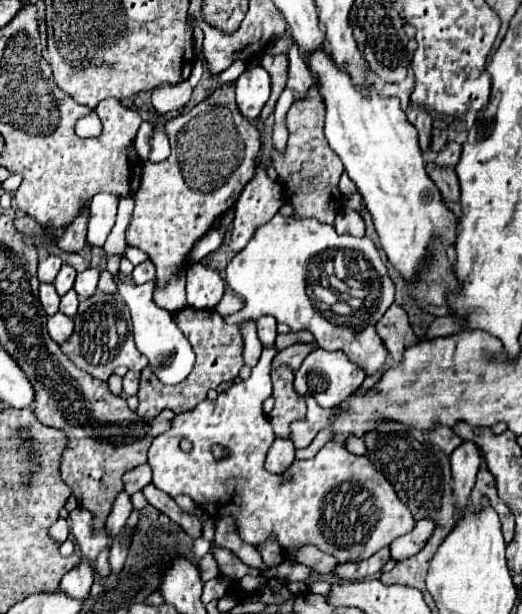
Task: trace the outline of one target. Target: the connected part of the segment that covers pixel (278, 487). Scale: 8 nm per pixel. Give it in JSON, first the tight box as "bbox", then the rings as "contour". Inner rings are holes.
{"bbox":[149,347,415,561],"contour":[[[263,347],[259,363],[253,367],[251,377],[243,383],[235,383],[227,391],[223,391],[217,401],[201,401],[193,411],[185,415],[177,415],[173,419],[173,427],[159,435],[149,449],[149,467],[153,471],[153,485],[163,493],[189,495],[197,505],[201,505],[209,517],[219,519],[225,515],[233,515],[239,525],[239,535],[245,543],[259,545],[271,533],[275,533],[281,547],[301,547],[301,543],[313,543],[321,547],[329,555],[345,561],[363,561],[375,555],[381,547],[391,545],[393,539],[409,533],[415,527],[415,519],[411,511],[399,501],[391,483],[373,467],[367,457],[357,457],[349,453],[339,443],[327,443],[313,459],[295,461],[285,475],[273,475],[265,471],[265,455],[269,445],[273,443],[273,429],[263,415],[263,401],[271,395],[271,361],[277,355],[275,347]],[[181,437],[189,439],[193,449],[185,453],[179,447]],[[219,443],[229,449],[229,457],[215,461],[211,447]],[[283,477],[291,477],[291,481],[283,483]]]}

